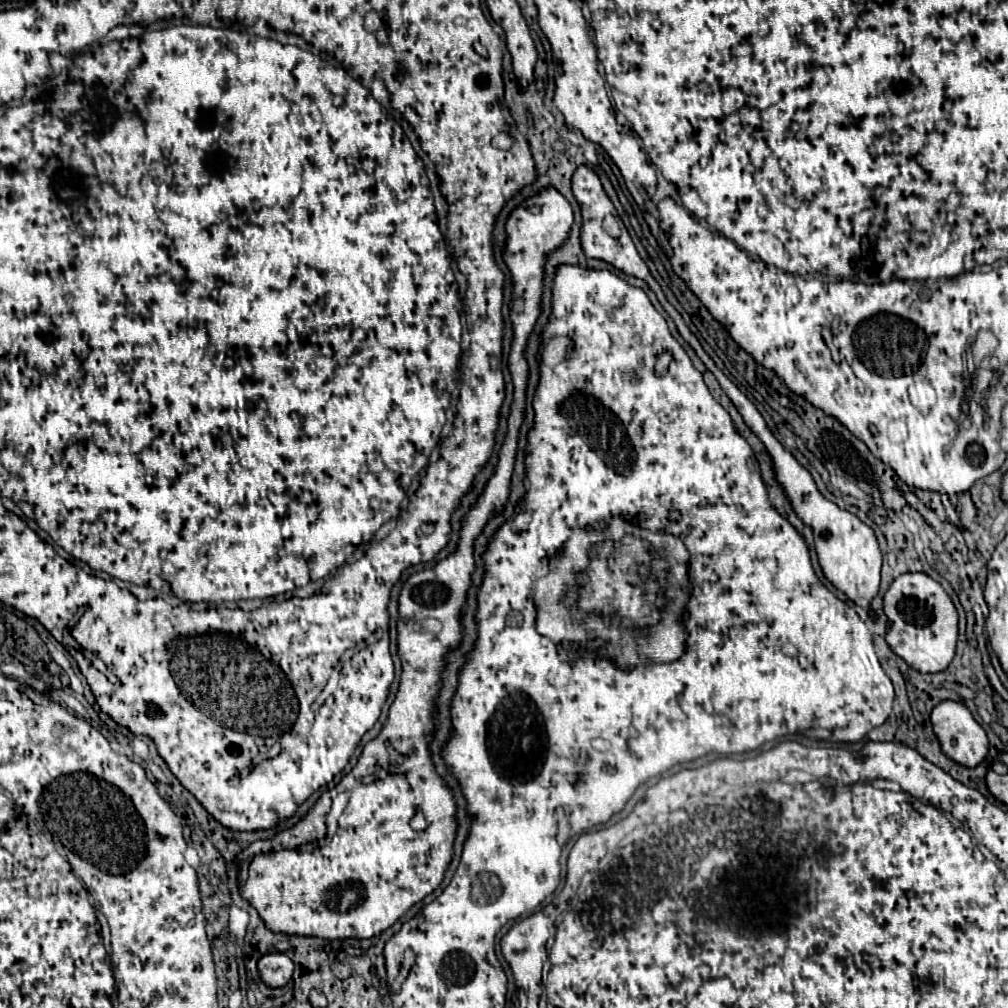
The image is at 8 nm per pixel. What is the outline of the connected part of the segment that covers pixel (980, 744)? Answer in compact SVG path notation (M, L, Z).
M941 701L933 711L931 711L931 723L933 729L937 733L937 739L941 743L941 749L947 757L951 757L953 761L957 761L959 765L965 767L975 767L983 761L983 757L989 751L989 739L987 733L983 731L983 727L979 727L979 723L973 719L969 707L965 703L957 703L957 701Z

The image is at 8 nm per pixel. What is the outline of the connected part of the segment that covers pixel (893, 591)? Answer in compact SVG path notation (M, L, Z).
M925 573L899 575L883 597L883 611L889 621L885 641L909 667L921 673L937 673L951 663L957 643L957 611L937 581Z

